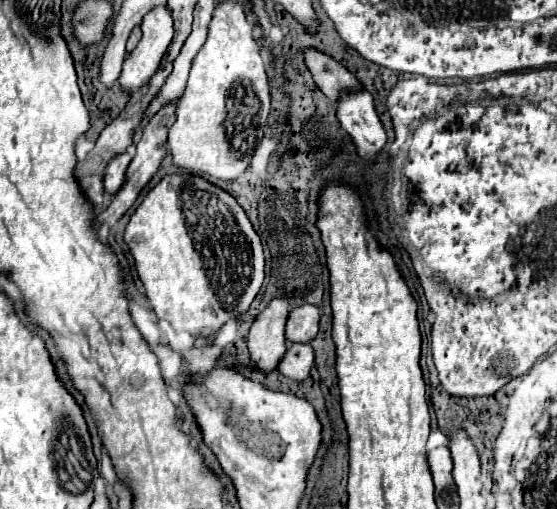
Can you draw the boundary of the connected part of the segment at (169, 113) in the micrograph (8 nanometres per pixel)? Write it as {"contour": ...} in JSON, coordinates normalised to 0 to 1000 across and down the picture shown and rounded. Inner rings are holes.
{"contour":[[[318,194],[307,202],[307,206],[293,206],[293,214],[285,214],[285,222],[278,226],[278,230],[271,230],[271,238],[253,253],[253,273],[246,277],[246,285],[242,285],[242,308],[239,308],[239,316],[235,316],[235,324],[232,324],[232,332],[228,332],[228,356],[224,356],[224,363],[217,367],[217,375],[203,387],[203,399],[196,403],[196,411],[189,415],[189,418],[181,418],[181,422],[174,422],[174,434],[181,438],[181,434],[192,434],[196,438],[196,446],[199,442],[206,442],[210,434],[214,434],[214,426],[242,399],[242,391],[246,391],[246,383],[253,379],[253,371],[271,356],[271,348],[282,340],[282,332],[285,332],[285,324],[289,324],[289,316],[293,316],[293,308],[296,308],[296,281],[300,281],[300,261],[303,261],[303,253],[307,253],[307,246],[311,246],[311,238],[314,238],[314,206],[318,206]]]}

